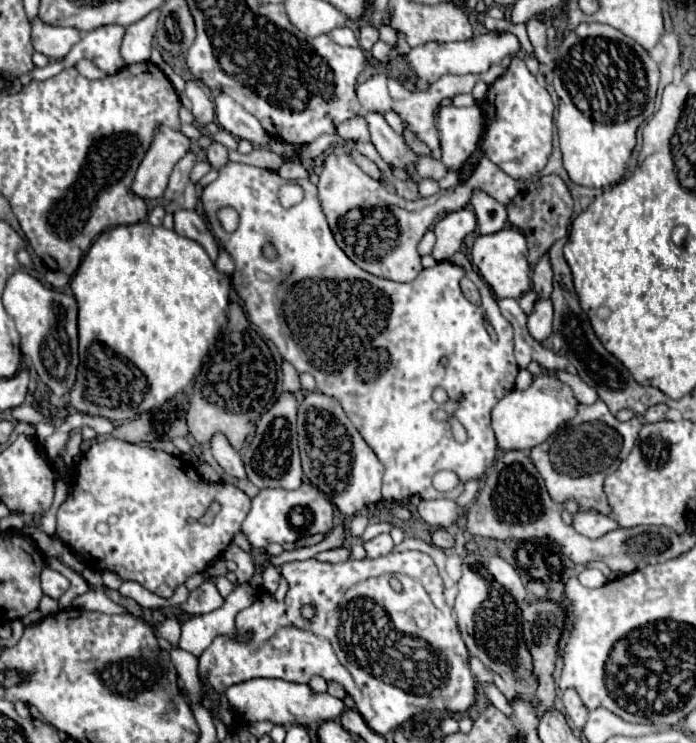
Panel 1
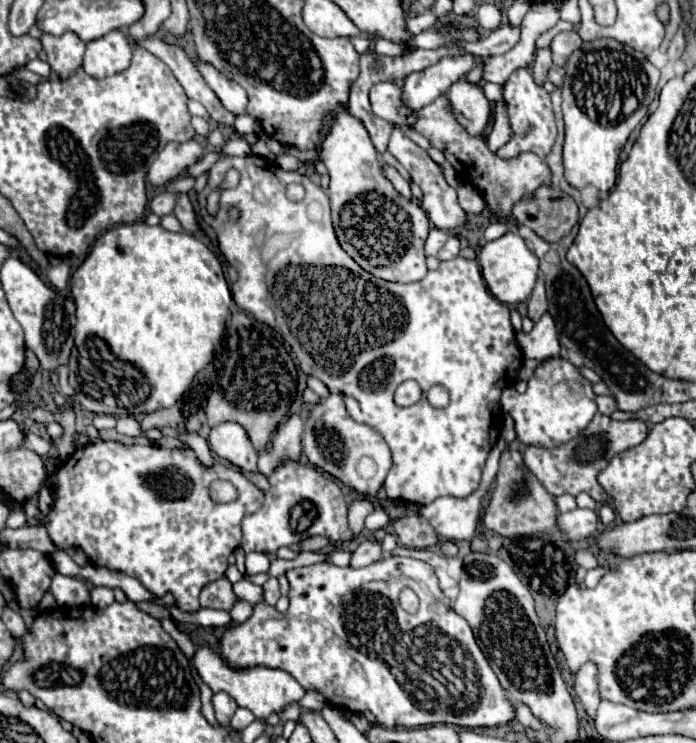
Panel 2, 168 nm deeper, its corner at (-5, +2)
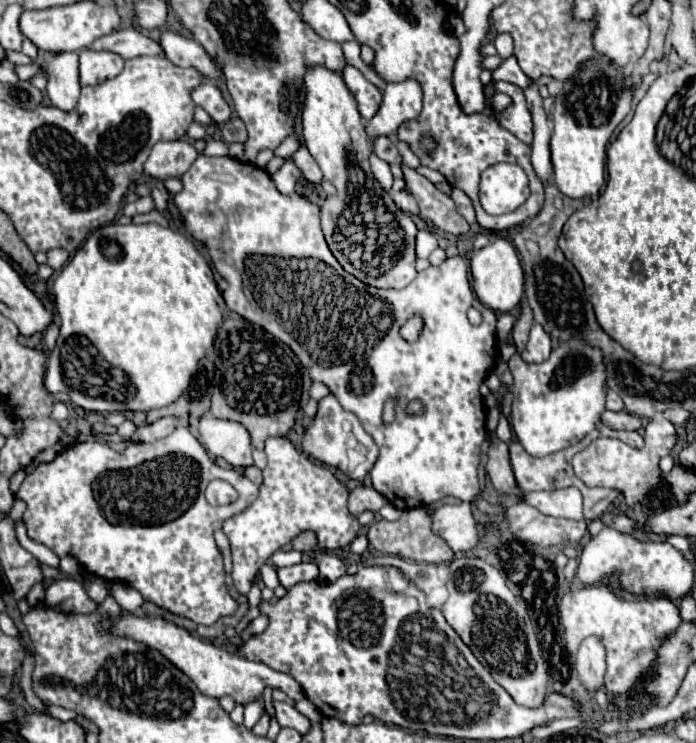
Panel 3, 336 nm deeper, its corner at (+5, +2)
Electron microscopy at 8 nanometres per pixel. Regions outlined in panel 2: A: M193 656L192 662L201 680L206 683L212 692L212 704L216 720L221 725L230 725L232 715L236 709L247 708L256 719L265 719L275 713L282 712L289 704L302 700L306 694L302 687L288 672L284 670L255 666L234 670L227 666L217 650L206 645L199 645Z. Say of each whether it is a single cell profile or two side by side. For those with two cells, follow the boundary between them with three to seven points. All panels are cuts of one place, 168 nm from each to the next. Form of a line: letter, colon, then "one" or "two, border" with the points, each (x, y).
A: two, border (214, 693), (218, 691), (225, 692), (238, 707)

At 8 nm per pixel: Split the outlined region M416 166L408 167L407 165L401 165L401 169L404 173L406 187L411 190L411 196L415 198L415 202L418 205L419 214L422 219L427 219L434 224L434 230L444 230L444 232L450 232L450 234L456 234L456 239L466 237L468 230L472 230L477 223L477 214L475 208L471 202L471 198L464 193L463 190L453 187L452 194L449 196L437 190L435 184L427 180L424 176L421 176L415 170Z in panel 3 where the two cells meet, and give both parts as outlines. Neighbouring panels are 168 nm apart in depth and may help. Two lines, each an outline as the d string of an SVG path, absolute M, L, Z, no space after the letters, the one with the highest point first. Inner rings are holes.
M401 165L406 187L415 198L421 218L433 222L436 231L440 228L444 232L456 234L456 239L466 237L462 234L472 230L473 226L459 214L452 198L437 190L435 184L416 172L415 167Z
M453 187L451 193L449 196L452 198L454 205L456 205L459 214L465 218L469 225L476 226L477 214L471 198L463 190L459 190L459 188Z

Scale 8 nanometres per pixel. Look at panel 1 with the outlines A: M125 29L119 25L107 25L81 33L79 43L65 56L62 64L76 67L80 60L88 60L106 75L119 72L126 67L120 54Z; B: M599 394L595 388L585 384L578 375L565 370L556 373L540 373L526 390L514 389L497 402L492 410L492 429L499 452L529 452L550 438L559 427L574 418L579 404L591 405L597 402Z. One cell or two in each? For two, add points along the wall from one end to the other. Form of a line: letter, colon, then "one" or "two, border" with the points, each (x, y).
A: one
B: two, border (556, 373), (570, 387), (580, 402)

